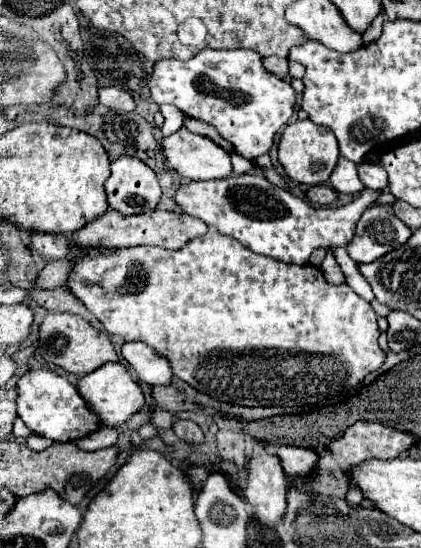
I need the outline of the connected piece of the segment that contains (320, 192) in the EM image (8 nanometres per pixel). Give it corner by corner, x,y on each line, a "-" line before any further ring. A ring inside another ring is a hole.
318,185
318,187
310,187
306,191
306,197
316,205
316,207
326,207
326,205
332,205
338,197
338,193
326,185

